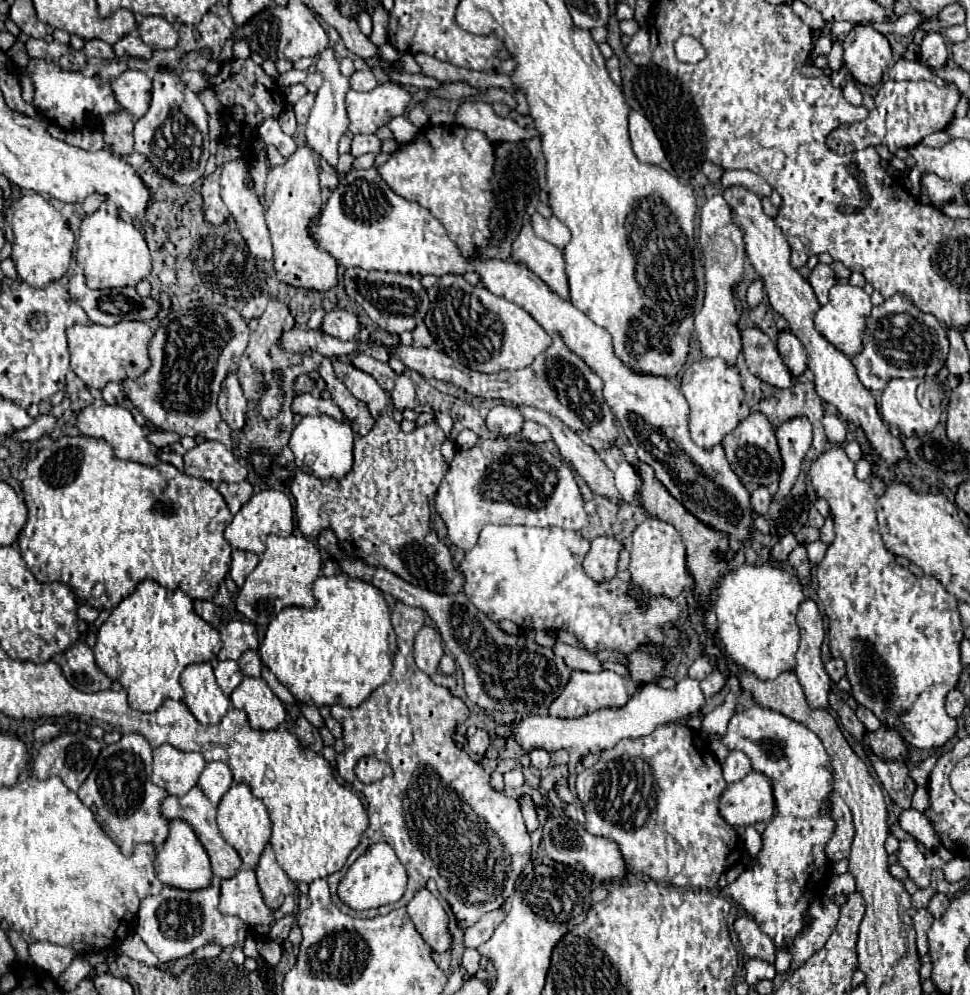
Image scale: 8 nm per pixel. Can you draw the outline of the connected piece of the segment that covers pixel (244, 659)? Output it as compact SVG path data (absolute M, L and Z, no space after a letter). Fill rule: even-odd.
M247 650L241 654L239 658L239 666L241 666L241 672L245 676L259 676L261 674L261 656L257 650Z

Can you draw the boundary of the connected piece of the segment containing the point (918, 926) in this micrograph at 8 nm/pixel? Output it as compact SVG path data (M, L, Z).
M919 908L917 914L913 916L913 928L917 932L917 950L919 950L919 956L925 956L927 954L927 930L929 926L933 924L933 916L927 908Z

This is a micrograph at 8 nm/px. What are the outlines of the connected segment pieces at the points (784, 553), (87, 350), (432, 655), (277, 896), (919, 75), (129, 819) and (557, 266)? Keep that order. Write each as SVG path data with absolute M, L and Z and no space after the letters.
M783 536L783 538L781 538L781 540L771 548L771 558L777 560L777 562L787 560L789 552L791 552L797 544L799 544L799 542L797 542L795 536Z
M119 322L115 326L101 326L101 324L87 324L87 326L73 326L67 332L69 338L69 354L71 354L71 370L91 388L103 390L107 382L123 382L125 378L137 380L141 374L147 372L151 366L149 360L149 342L153 338L151 328L145 322Z
M423 626L417 632L415 638L415 662L417 666L429 674L430 678L438 685L445 686L449 689L454 689L457 685L456 679L452 675L443 675L437 673L439 660L443 656L443 644L441 644L441 636L433 626Z
M269 844L263 850L259 866L255 872L257 872L257 884L261 888L263 900L265 900L267 908L271 908L271 910L277 910L283 904L283 898L297 890L295 882L289 880L289 876L277 864L275 852Z
M901 58L899 62L895 62L895 66L889 70L889 76L893 80L931 80L937 86L947 84L943 78L939 78L931 70L927 70L921 62L907 60L907 58Z
M123 734L119 742L105 746L77 796L93 808L101 828L125 854L131 854L135 844L153 842L161 846L165 842L169 822L161 816L159 804L167 792L151 782L151 746L141 734Z
M529 220L525 222L525 228L521 228L521 234L517 236L517 240L513 242L511 254L515 262L525 262L557 296L561 296L563 300L569 300L563 250L535 236Z

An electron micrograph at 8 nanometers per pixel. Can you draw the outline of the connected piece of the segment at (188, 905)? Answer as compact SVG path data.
M165 886L159 896L147 896L141 902L135 932L159 958L159 962L179 960L205 944L219 944L223 948L241 944L249 932L249 926L243 924L237 916L223 916L217 910L217 904L219 886L209 886L195 892Z

